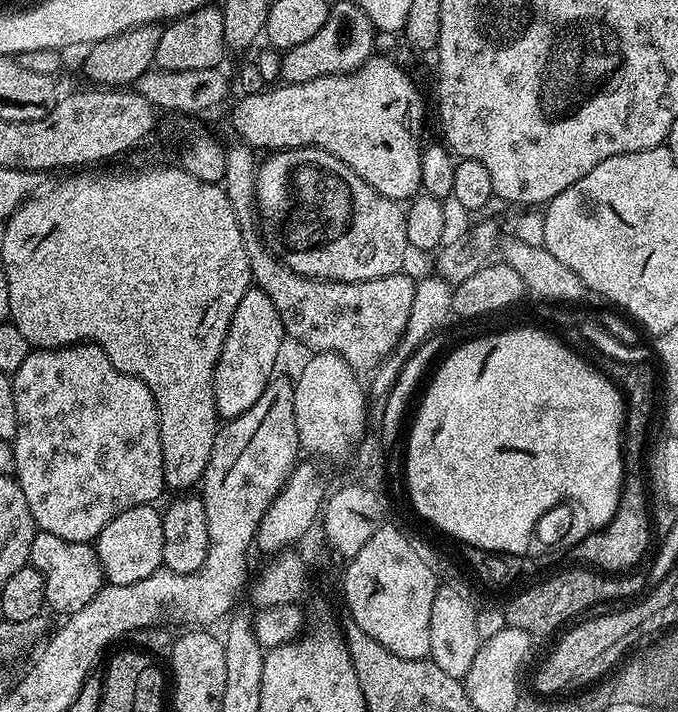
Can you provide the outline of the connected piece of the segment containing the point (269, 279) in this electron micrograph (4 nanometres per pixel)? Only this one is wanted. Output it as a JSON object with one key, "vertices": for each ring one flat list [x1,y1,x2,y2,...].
{"vertices":[[232,142,226,148,226,174,222,187,226,198,230,198,230,206,234,206,234,218,238,218,238,226,242,230,242,242,246,246,246,258,250,258,252,282,261,288,274,302,274,310,278,310,278,318,282,318,287,339,297,340,300,344,312,348,313,353,333,352,357,370,374,370,398,346,402,334,406,330,406,322,410,318,410,302,414,302,416,280,404,276,398,271,393,276,383,276,377,280,362,282,342,282,341,280,311,280,309,276,299,276,290,270,272,252,264,246,264,237,260,235,260,226,256,214,256,169,258,156,253,149,243,142]]}

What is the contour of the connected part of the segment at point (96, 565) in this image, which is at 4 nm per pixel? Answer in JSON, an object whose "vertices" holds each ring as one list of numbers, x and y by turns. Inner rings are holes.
{"vertices":[[37,531,30,564,40,571,46,582,47,607,61,612,61,617,64,618,82,610,82,606,86,606,86,602,90,602,90,598,94,598,94,594,98,594,106,583,104,571,92,544,66,542,66,538,58,538,49,532]]}

